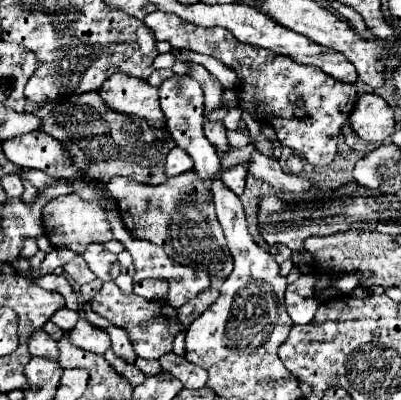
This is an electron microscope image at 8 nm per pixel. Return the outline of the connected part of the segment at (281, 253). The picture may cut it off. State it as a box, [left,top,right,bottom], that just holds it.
[269,245,292,265]

